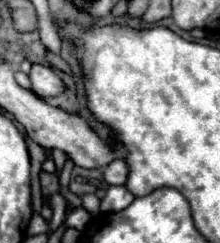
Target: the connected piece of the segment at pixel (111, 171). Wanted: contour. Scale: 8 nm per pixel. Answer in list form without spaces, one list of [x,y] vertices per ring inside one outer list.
[[[112,160],[104,170],[104,180],[108,184],[124,184],[128,178],[128,166],[124,160]]]

